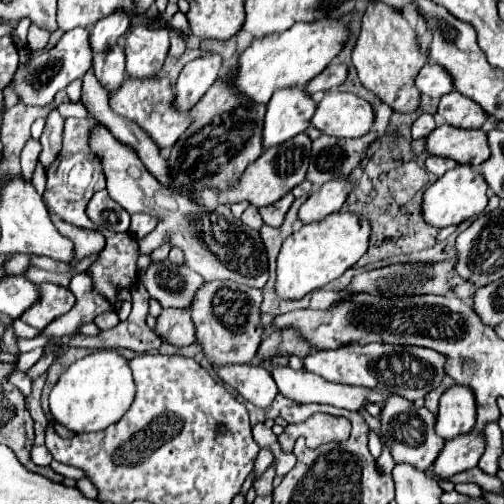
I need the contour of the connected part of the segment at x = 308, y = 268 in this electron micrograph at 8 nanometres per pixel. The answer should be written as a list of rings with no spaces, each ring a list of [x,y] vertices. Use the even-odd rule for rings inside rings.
[[[334,212],[320,222],[304,224],[292,232],[278,254],[276,292],[280,298],[302,298],[312,290],[326,286],[352,268],[368,250],[370,222],[354,212]]]

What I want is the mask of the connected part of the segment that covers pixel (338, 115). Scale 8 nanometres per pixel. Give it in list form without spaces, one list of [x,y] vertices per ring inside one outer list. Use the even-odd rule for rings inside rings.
[[[326,92],[312,116],[312,126],[338,138],[364,136],[374,124],[372,106],[348,92]]]

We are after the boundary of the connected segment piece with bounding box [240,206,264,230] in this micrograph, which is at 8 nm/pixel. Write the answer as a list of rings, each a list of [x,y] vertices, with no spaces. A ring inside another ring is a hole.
[[[248,206],[246,210],[244,210],[244,214],[242,214],[242,218],[240,218],[246,226],[250,226],[250,228],[260,228],[264,222],[262,222],[262,218],[260,218],[260,214],[258,214],[258,208],[254,208],[254,206]]]

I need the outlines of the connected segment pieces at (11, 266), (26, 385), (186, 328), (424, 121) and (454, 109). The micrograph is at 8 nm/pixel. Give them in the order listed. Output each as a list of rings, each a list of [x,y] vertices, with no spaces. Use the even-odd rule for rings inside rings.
[[[14,254],[14,258],[6,264],[6,270],[12,272],[12,274],[26,274],[26,270],[30,268],[30,258],[26,254]]]
[[[14,372],[12,376],[10,376],[10,382],[28,398],[30,396],[30,390],[32,390],[32,380],[24,374],[24,372]]]
[[[162,310],[160,318],[156,320],[154,332],[172,346],[190,346],[196,342],[194,322],[188,310]]]
[[[422,114],[414,120],[412,124],[412,138],[426,138],[426,134],[430,134],[432,130],[436,128],[436,122],[434,122],[434,116],[432,114]]]
[[[456,90],[446,94],[440,100],[438,114],[446,124],[456,126],[456,128],[466,128],[466,130],[482,128],[482,124],[488,118],[488,114],[476,102],[472,102],[470,98],[458,94]]]

